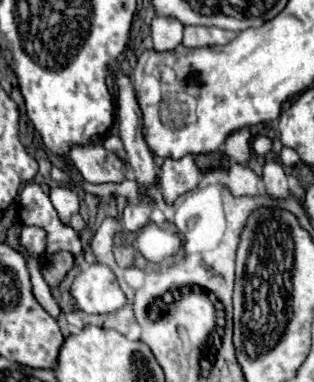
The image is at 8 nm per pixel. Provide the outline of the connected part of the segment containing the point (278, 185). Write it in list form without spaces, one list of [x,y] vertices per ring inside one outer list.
[[[268,159],[266,165],[264,165],[264,175],[262,175],[262,181],[264,181],[264,187],[266,187],[266,193],[272,197],[272,199],[288,199],[292,195],[290,187],[288,187],[288,181],[286,181],[286,175],[284,175],[284,169],[280,163],[276,163],[274,159]]]

